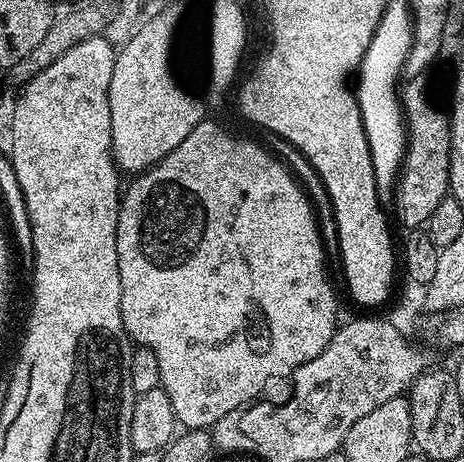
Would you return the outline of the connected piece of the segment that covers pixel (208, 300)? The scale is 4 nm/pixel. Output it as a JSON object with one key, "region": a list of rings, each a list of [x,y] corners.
{"region":[[[210,118],[197,124],[159,164],[154,164],[141,174],[135,175],[130,189],[123,191],[118,206],[118,225],[116,226],[116,258],[120,266],[120,314],[126,335],[135,345],[152,350],[156,363],[160,366],[160,386],[172,402],[174,419],[183,429],[206,430],[224,414],[243,408],[256,396],[263,395],[271,382],[288,378],[304,362],[312,362],[332,342],[334,331],[340,326],[338,320],[338,296],[330,285],[326,273],[326,252],[322,249],[322,236],[314,221],[314,208],[308,197],[302,193],[294,176],[278,160],[273,160],[262,148],[229,136]]]}

